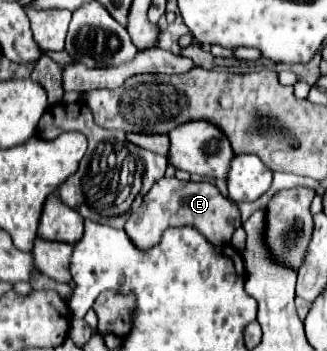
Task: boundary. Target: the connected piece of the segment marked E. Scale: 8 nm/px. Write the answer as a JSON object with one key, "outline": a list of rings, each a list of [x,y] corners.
{"outline":[[[161,177],[143,197],[141,207],[127,219],[125,231],[135,245],[149,249],[151,245],[159,243],[163,229],[175,225],[195,225],[211,243],[227,245],[233,231],[241,227],[241,213],[237,203],[233,203],[229,197],[223,197],[213,183],[193,183],[179,181],[177,177]]]}

